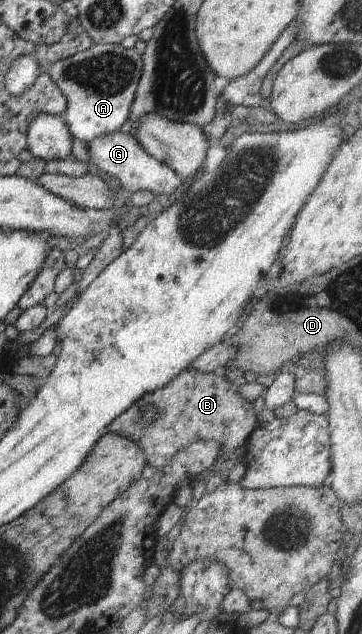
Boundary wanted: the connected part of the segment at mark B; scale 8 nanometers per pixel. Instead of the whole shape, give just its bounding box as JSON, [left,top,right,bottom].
[104,368,258,469]

